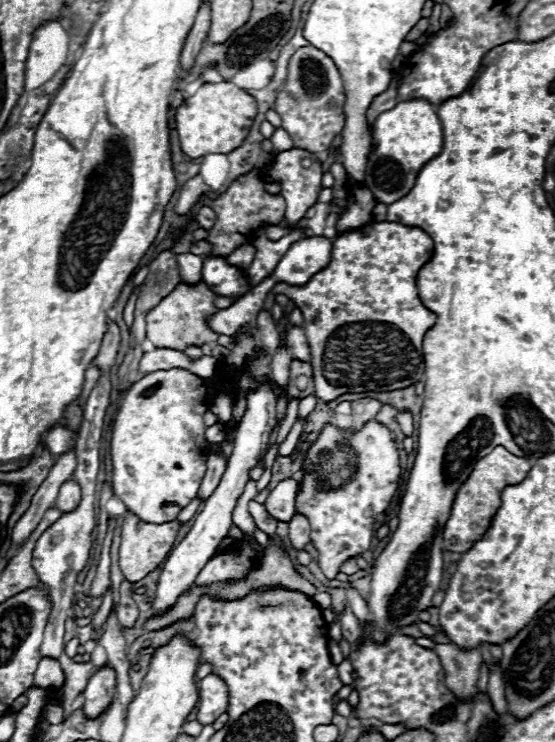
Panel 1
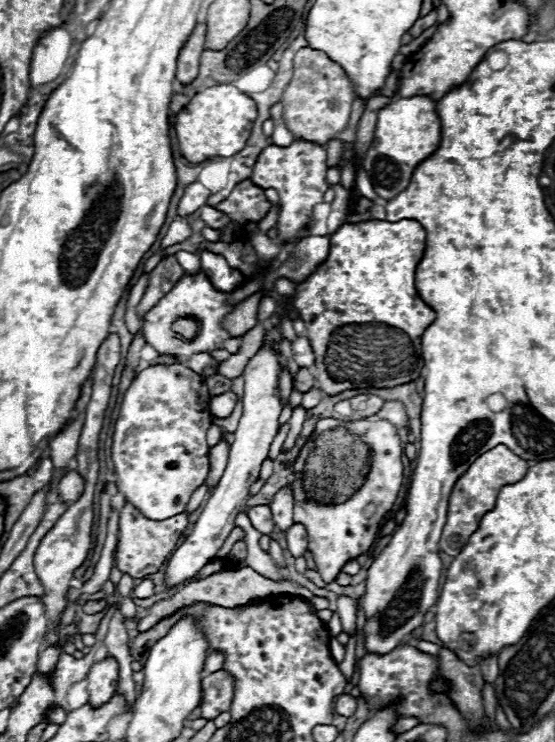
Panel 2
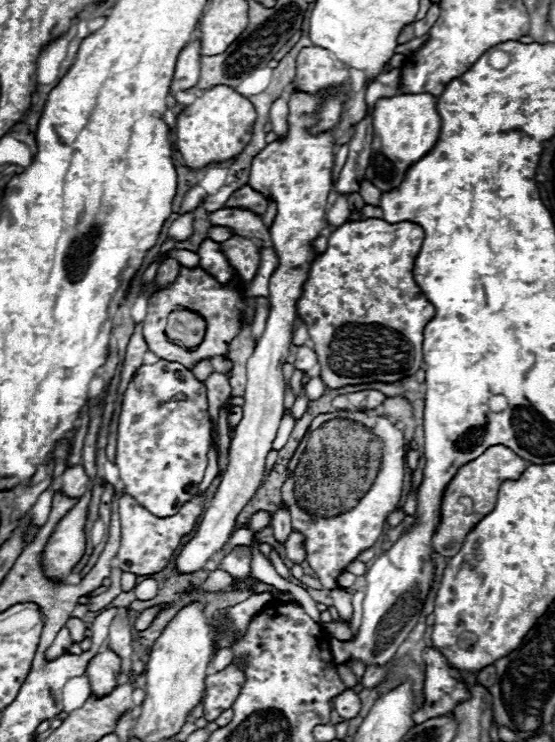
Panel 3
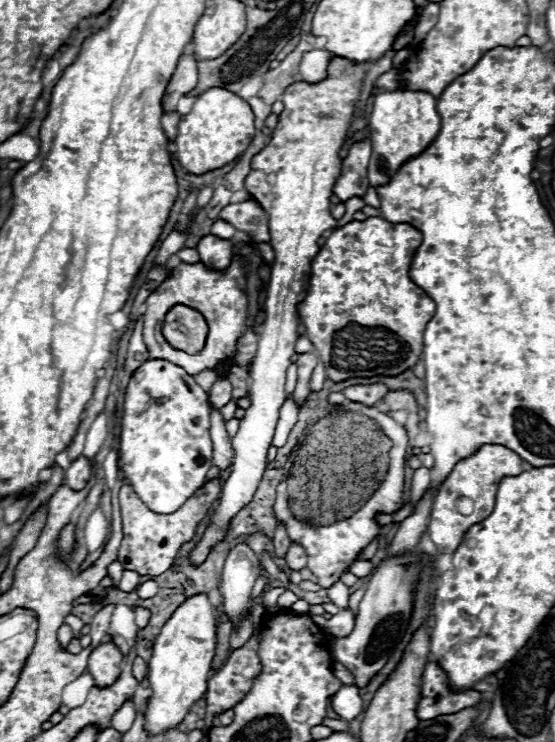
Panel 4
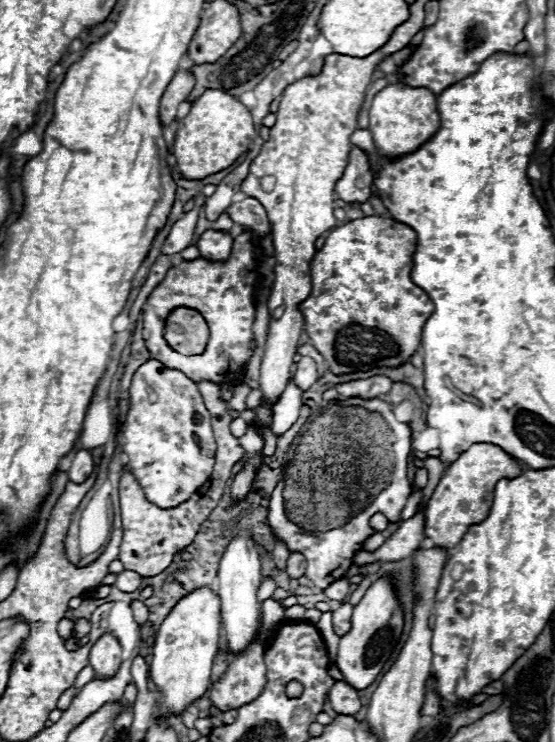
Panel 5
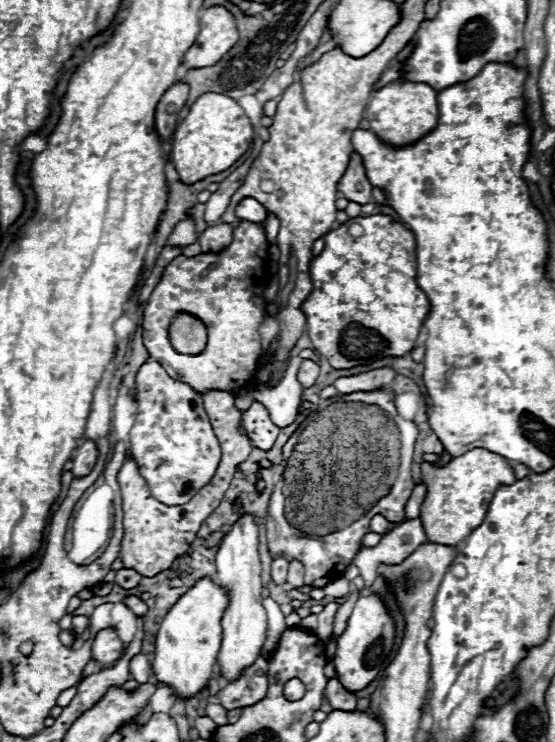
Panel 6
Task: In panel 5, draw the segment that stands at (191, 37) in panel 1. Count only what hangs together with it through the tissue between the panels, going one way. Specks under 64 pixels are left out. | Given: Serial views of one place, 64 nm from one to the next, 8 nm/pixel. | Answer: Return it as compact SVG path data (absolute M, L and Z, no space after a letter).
M192 68L176 72L176 76L168 84L168 88L166 88L166 92L160 100L160 120L162 120L162 124L170 124L172 120L176 120L178 104L188 98L188 94L194 88L194 82L196 80L192 76Z

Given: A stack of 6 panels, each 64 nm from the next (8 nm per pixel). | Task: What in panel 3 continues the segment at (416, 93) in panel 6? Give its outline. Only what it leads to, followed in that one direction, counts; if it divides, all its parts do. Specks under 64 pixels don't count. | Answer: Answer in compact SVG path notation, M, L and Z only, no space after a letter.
M396 94L392 98L380 98L372 118L374 140L366 178L380 192L390 192L404 182L408 168L426 156L438 142L440 116L436 110L436 98L432 94Z

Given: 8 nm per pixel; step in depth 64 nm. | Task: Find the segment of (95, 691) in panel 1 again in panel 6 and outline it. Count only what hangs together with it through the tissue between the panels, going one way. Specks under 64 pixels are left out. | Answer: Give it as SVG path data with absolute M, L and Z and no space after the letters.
M104 628L96 634L92 644L92 658L104 666L112 666L122 656L122 642L112 628Z

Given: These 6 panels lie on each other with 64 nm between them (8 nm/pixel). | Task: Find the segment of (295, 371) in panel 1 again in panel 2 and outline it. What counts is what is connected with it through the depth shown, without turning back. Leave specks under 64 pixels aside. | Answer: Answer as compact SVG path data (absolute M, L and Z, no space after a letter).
M300 368L294 378L294 388L300 392L308 392L312 386L314 386L314 376L310 374L308 368Z

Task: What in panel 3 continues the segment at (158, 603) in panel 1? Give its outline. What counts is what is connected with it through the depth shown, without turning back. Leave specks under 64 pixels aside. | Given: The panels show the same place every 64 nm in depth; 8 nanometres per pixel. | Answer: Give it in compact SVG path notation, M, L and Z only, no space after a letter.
M292 94L288 100L290 116L288 116L288 138L274 140L260 154L254 156L248 184L262 192L264 196L272 196L278 204L278 214L274 224L270 226L272 244L280 258L278 270L270 276L270 314L266 322L266 330L258 340L254 354L246 362L246 388L244 388L244 416L236 426L234 438L230 442L230 458L228 466L220 476L218 490L210 500L204 516L200 518L196 532L188 544L182 546L176 556L178 572L198 572L204 564L226 544L228 536L236 530L236 518L240 510L248 504L248 500L256 494L262 478L264 478L264 462L268 452L272 450L272 440L276 438L278 424L284 414L284 376L282 364L290 356L292 328L298 320L296 302L302 296L302 284L308 278L310 264L314 260L314 250L310 242L320 236L320 230L326 228L324 206L328 192L332 190L332 166L334 166L334 136L332 132L310 136L306 128L314 124L316 100L308 94Z

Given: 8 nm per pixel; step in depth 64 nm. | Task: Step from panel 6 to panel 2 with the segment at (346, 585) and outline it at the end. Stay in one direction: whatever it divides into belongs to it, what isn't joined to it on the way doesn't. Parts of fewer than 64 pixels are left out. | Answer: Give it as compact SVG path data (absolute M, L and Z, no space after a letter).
M340 596L338 598L338 614L342 620L342 630L350 636L356 634L356 608L354 608L354 600L348 596Z

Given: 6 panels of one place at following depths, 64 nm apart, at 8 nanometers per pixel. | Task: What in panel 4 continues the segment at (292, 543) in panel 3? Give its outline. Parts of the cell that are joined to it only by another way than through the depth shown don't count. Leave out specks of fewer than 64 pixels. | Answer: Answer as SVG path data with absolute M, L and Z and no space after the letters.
M292 542L288 552L286 552L286 562L288 562L288 568L292 570L302 570L306 566L306 552L300 544Z

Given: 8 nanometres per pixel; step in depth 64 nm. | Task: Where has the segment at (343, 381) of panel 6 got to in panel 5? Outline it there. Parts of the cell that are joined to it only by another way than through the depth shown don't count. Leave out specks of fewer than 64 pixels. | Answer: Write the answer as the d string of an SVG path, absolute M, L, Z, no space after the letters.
M374 376L368 380L354 380L354 382L346 382L346 384L338 384L336 390L348 398L348 396L360 396L366 400L378 398L382 394L386 394L390 390L392 382L386 376Z

